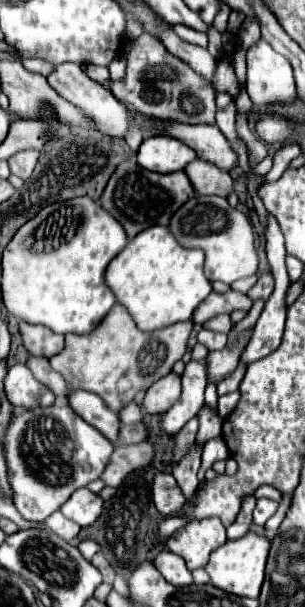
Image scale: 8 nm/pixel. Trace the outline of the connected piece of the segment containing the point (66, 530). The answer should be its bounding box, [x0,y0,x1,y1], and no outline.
[45,512,81,542]

